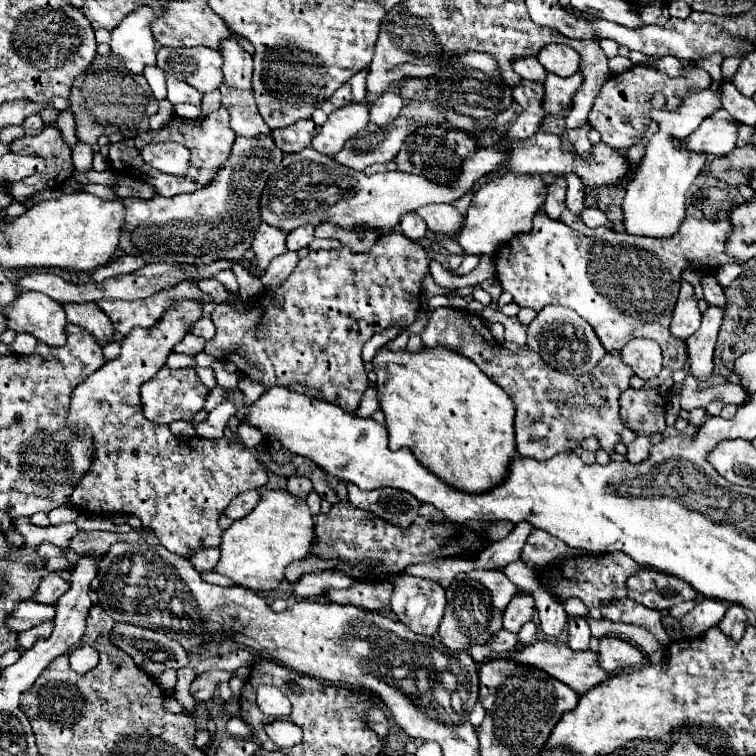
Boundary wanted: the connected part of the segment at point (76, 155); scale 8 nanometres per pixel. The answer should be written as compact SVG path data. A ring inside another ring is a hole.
M77 143L73 147L73 165L75 165L75 173L87 173L93 167L93 151L89 145L85 143Z

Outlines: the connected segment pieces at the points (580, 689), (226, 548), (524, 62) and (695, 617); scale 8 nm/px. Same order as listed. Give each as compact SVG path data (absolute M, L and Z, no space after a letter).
M535 641L527 647L523 647L521 651L511 655L513 661L519 661L523 665L531 665L537 669L547 671L551 677L567 683L573 691L577 691L579 695L587 693L589 689L593 689L595 685L599 685L601 681L609 679L609 673L605 669L601 669L597 665L597 653L593 651L573 651L569 645L565 643L551 643L551 641Z
M265 491L249 515L223 531L219 545L221 559L215 571L255 593L273 591L283 581L285 567L309 555L311 535L313 515L305 501L297 501L287 491Z
M525 57L525 59L521 59L521 61L515 61L515 63L513 63L513 69L517 69L517 73L519 73L523 79L537 81L537 83L545 83L547 71L543 69L543 65L541 65L535 57Z
M703 599L697 601L695 607L681 619L681 627L683 633L687 637L697 637L701 633L705 633L707 629L715 627L725 615L725 607L721 601L717 599Z

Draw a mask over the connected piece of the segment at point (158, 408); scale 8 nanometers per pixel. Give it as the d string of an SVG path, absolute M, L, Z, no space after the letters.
M161 367L153 379L149 379L141 385L143 413L149 421L155 421L155 423L169 425L177 419L191 421L193 415L203 409L205 399L207 399L207 387L201 383L201 379L197 377L193 367L187 367L187 369Z

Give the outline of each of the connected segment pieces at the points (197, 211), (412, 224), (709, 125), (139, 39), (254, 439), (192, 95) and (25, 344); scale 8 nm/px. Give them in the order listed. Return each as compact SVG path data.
M263 135L257 139L237 137L233 151L227 163L217 173L215 181L189 195L175 195L175 197L153 197L153 199L139 199L139 197L119 197L107 185L85 185L87 193L97 195L105 201L121 201L125 207L125 225L119 235L119 249L127 255L137 255L145 263L191 263L191 265L207 265L217 259L229 259L229 249L241 249L241 227L253 227L259 215L259 197L269 179L269 175L277 169L285 155L275 147L271 135Z
M407 213L405 217L401 217L401 231L411 241L421 241L425 237L425 233L427 233L427 225L415 213Z
M719 109L711 117L705 117L699 129L693 131L689 137L673 139L673 143L693 153L721 157L735 147L735 139L737 139L737 121L733 121L733 117L729 117L725 109Z
M139 5L111 31L111 51L123 57L129 73L141 75L145 65L155 63L155 37L151 31L155 19L157 11Z
M239 423L239 427L237 427L237 437L239 437L239 441L241 443L245 443L249 449L253 449L253 447L257 447L259 443L261 443L261 439L263 439L263 435L261 435L261 431L259 429L255 429L255 427L251 427L251 425L247 425L247 423Z
M167 75L167 99L177 105L177 103L191 103L191 105L201 105L203 93L199 93L197 89L193 89L191 85L187 85L185 81L175 79L173 75Z
M19 333L11 345L11 349L19 355L29 355L37 349L37 341L33 335L27 335L27 333Z

